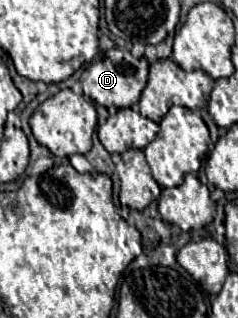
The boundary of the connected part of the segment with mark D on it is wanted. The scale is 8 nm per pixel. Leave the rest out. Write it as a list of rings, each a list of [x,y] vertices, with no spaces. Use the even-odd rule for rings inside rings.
[[[111,49],[99,59],[95,59],[81,75],[83,94],[97,105],[103,107],[133,107],[139,103],[141,91],[147,85],[149,75],[149,61],[145,57],[133,57],[127,49]]]

